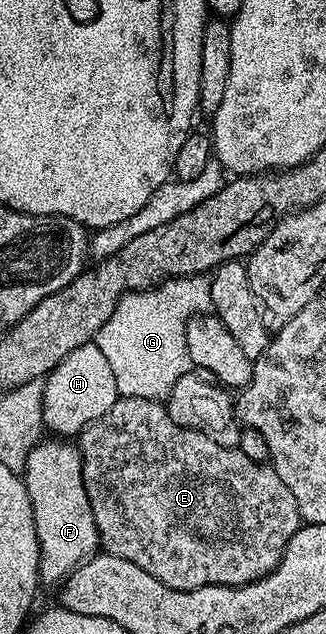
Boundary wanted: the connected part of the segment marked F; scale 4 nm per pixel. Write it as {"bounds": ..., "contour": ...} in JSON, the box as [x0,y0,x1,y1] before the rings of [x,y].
{"bounds":[24,439,100,586],"contour":[[[42,439],[34,445],[27,455],[24,470],[24,480],[28,499],[32,499],[32,515],[36,519],[36,539],[40,547],[40,563],[38,564],[38,579],[43,586],[54,585],[65,581],[66,576],[77,565],[81,565],[95,553],[99,552],[100,542],[96,531],[96,519],[92,519],[92,507],[88,503],[88,495],[84,491],[82,478],[82,455],[77,444],[66,439]]]}

